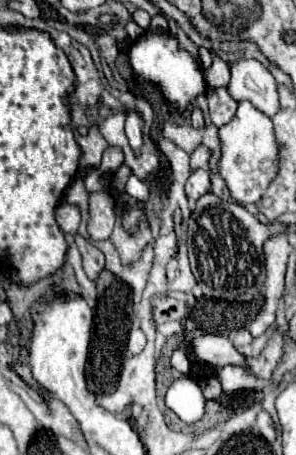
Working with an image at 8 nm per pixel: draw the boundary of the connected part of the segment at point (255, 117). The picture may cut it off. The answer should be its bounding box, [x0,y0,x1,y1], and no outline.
[217,102,279,204]

